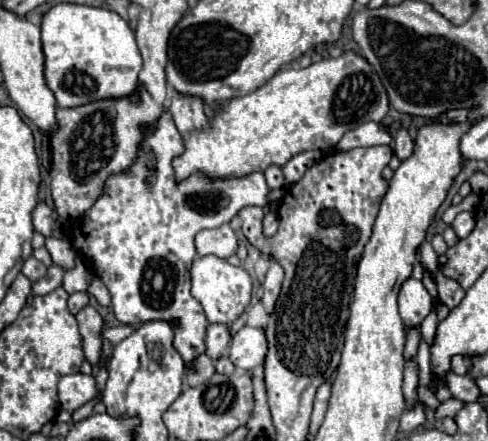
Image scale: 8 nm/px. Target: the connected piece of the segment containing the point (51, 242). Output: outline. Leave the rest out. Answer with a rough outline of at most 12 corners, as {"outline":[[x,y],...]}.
{"outline":[[50,236],[46,248],[56,266],[74,268],[76,250],[70,242]]}

